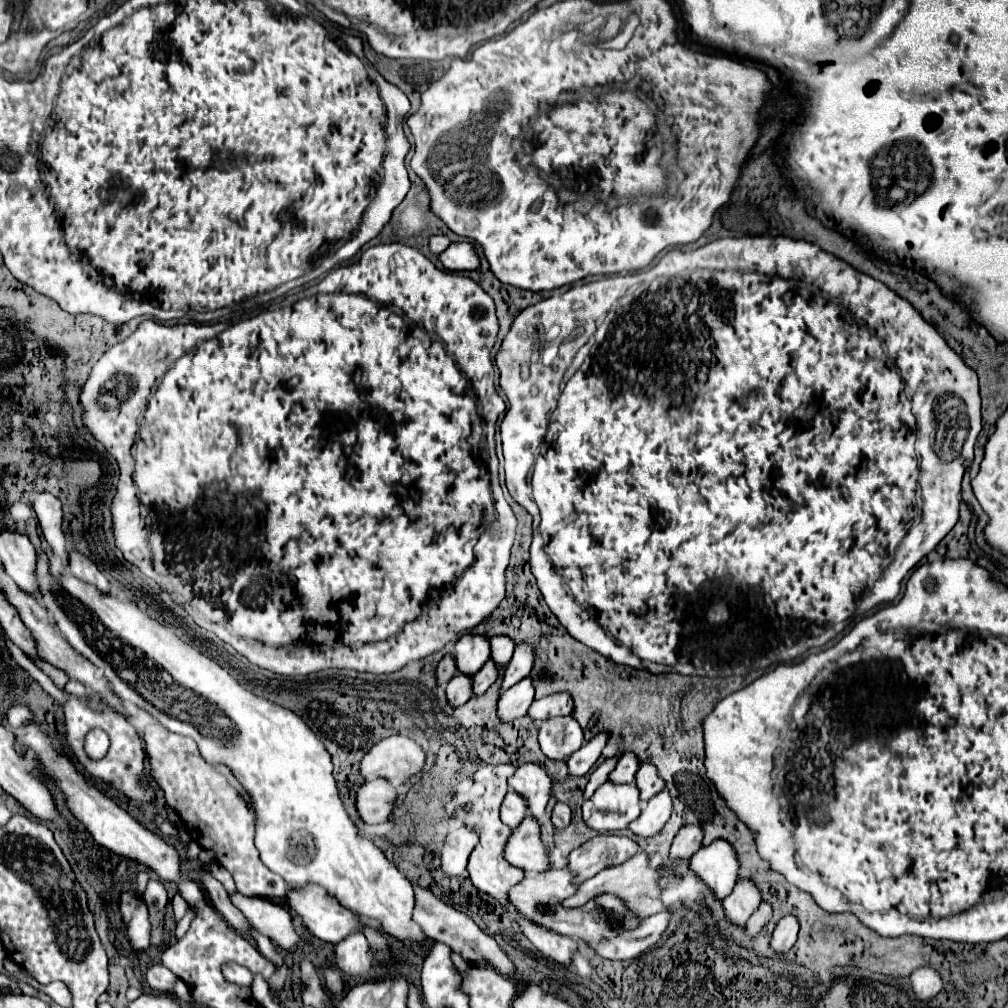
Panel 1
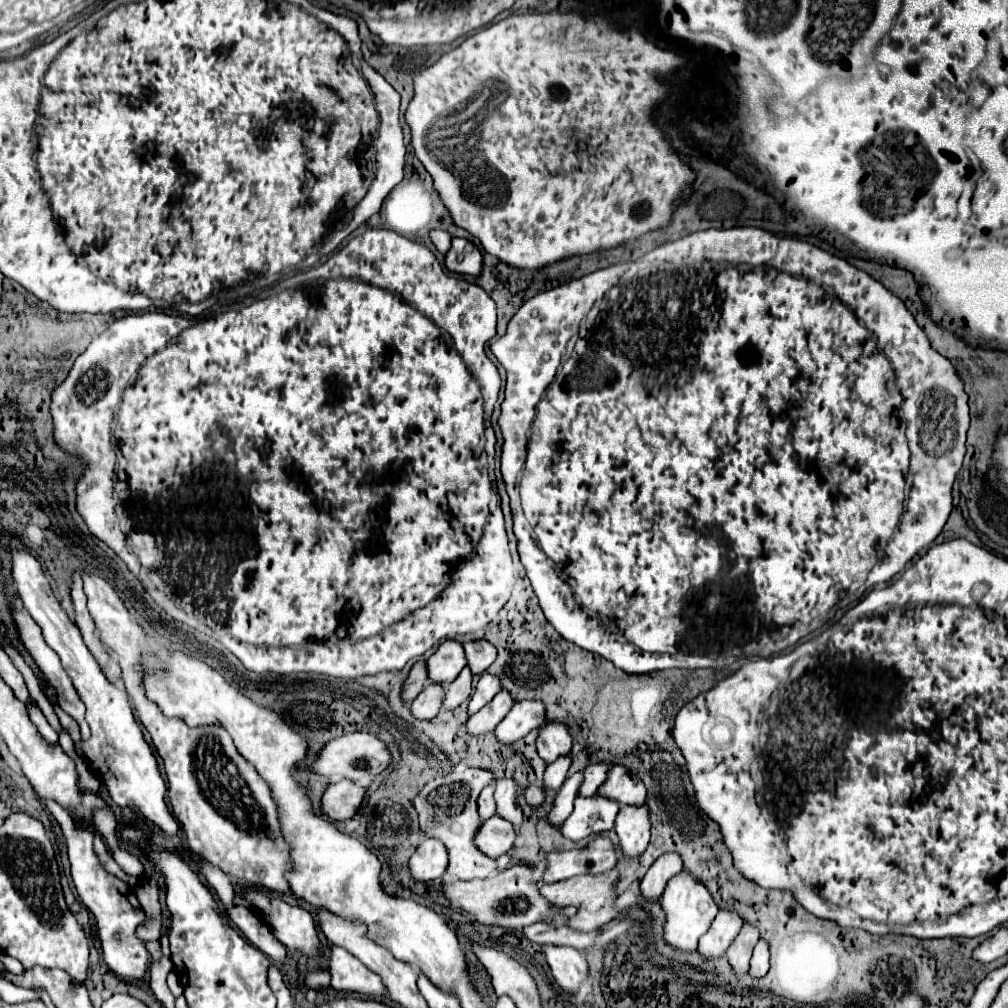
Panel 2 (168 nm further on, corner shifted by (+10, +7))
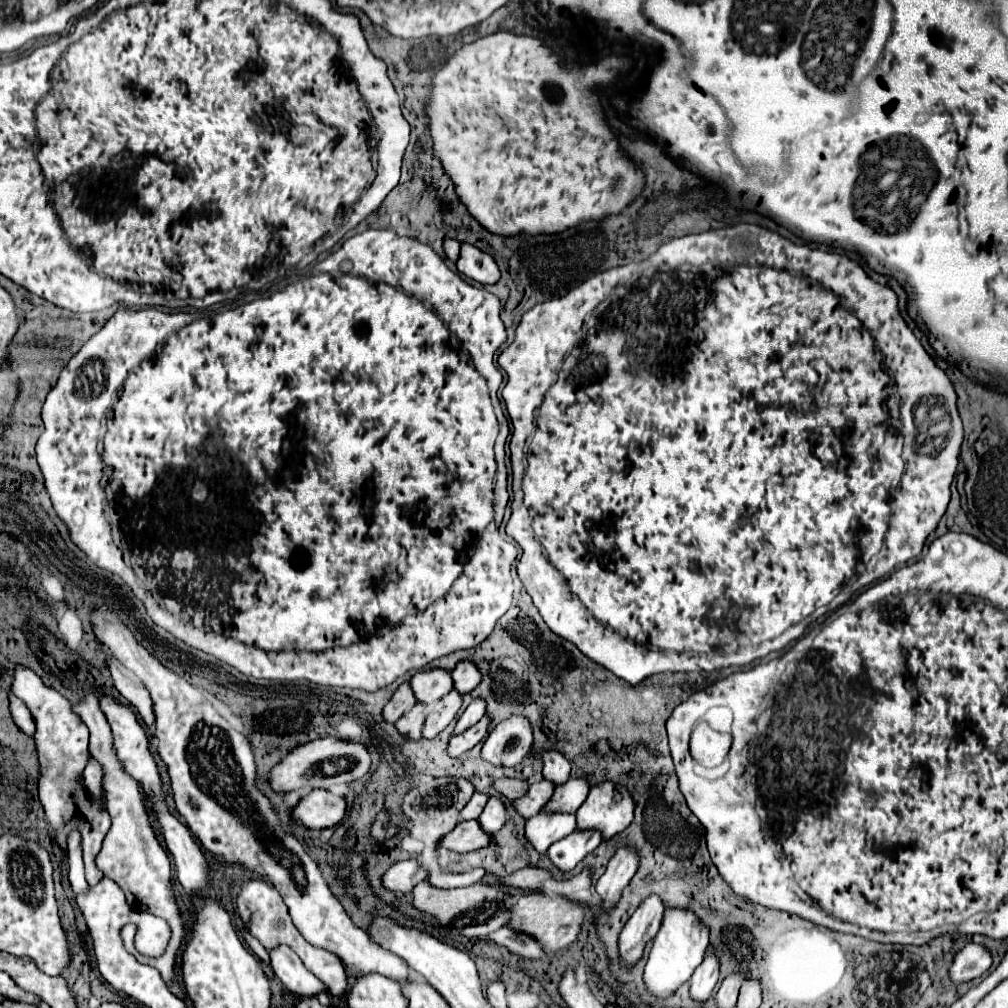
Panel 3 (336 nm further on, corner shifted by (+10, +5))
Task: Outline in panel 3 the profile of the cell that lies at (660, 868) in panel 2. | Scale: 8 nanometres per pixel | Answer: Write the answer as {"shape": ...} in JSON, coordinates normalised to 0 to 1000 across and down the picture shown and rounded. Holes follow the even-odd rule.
{"shape":[[[650,888],[640,892],[636,900],[626,908],[614,928],[614,951],[618,959],[628,959],[656,918],[658,912],[658,896]]]}

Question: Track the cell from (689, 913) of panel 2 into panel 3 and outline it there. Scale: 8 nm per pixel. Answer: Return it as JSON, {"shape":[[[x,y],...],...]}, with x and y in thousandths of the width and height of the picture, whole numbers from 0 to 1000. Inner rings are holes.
{"shape":[[[662,904],[658,908],[658,916],[656,916],[652,930],[648,932],[650,936],[644,945],[644,953],[640,957],[640,965],[638,965],[640,981],[652,991],[664,991],[680,973],[686,971],[688,963],[695,957],[699,949],[699,941],[703,938],[701,932],[703,930],[701,930],[699,920],[695,920],[695,916],[688,912],[688,906]]]}

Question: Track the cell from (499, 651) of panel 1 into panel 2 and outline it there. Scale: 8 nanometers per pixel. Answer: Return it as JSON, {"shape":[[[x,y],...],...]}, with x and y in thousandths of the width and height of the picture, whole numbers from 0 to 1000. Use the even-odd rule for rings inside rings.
{"shape":[[[465,636],[459,640],[459,644],[461,644],[463,658],[469,670],[481,668],[493,652],[493,644],[485,636]]]}

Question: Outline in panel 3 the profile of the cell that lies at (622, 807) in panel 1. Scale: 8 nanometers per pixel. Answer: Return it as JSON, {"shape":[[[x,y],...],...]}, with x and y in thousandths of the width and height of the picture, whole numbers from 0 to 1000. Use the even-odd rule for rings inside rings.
{"shape":[[[568,824],[568,828],[549,836],[543,844],[547,856],[557,864],[568,864],[596,836],[594,824]]]}

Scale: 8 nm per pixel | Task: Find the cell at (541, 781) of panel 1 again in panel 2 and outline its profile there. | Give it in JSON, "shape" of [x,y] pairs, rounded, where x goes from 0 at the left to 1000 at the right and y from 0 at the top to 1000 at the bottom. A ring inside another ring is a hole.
{"shape":[[[493,773],[491,775],[491,797],[493,809],[507,814],[511,820],[519,816],[519,803],[513,797],[513,775],[511,773]]]}

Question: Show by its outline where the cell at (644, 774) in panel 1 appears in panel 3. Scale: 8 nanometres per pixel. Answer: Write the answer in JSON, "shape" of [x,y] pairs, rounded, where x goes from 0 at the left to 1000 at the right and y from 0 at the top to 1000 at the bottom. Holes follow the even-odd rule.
{"shape":[[[590,779],[570,809],[572,822],[590,822],[602,834],[628,814],[628,793],[620,781]]]}

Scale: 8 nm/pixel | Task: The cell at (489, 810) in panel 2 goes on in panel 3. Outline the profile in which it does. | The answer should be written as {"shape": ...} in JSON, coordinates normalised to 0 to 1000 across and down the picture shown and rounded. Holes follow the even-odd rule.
{"shape":[[[469,787],[469,791],[465,793],[465,797],[455,805],[457,813],[473,813],[473,809],[477,809],[481,797],[483,797],[483,789],[479,787]]]}

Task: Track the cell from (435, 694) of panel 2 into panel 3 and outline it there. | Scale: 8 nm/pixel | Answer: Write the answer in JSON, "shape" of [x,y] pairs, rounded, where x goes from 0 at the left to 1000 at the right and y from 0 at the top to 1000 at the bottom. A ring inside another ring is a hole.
{"shape":[[[414,697],[392,717],[392,721],[404,733],[418,733],[420,717],[422,717],[422,701],[418,701],[418,697]]]}

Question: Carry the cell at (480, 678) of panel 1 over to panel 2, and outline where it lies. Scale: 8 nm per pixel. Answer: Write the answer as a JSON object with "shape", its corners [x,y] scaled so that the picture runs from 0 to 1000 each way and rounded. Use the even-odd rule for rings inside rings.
{"shape":[[[461,662],[449,678],[441,680],[439,703],[449,703],[449,701],[457,699],[457,697],[467,689],[467,676],[469,676],[467,664],[465,664],[465,662]]]}

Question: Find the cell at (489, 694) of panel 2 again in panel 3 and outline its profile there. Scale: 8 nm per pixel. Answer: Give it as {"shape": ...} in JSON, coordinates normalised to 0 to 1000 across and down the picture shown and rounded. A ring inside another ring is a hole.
{"shape":[[[471,693],[471,695],[459,705],[459,709],[455,711],[455,715],[453,715],[451,723],[449,723],[449,729],[455,729],[455,727],[463,725],[463,723],[469,721],[479,709],[481,709],[481,695],[479,695],[479,693]]]}

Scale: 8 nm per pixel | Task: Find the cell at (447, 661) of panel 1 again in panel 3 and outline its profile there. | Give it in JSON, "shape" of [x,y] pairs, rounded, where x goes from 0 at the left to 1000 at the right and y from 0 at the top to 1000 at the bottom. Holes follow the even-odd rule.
{"shape":[[[406,678],[396,680],[396,684],[390,688],[390,691],[386,693],[386,697],[380,701],[380,713],[384,717],[392,717],[402,705],[406,705],[406,701],[410,701],[414,697],[414,693],[410,693],[410,686],[406,686]]]}

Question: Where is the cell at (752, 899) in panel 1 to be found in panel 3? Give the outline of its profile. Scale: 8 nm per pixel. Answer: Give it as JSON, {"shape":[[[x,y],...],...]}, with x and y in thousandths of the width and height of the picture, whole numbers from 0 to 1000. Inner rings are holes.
{"shape":[[[699,947],[697,955],[689,961],[689,965],[686,969],[686,979],[684,979],[686,991],[691,995],[699,995],[705,989],[705,983],[707,983],[711,971],[713,971],[711,951],[707,951],[707,947]]]}

